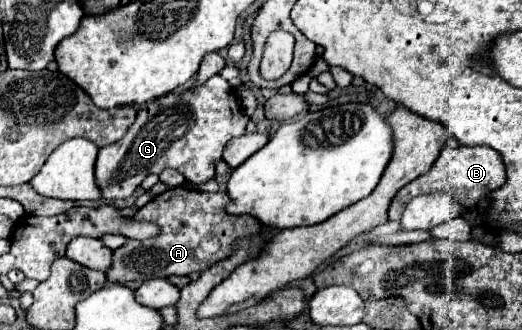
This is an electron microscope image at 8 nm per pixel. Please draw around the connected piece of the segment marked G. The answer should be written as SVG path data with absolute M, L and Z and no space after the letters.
M212 76L200 86L170 92L138 110L136 122L122 140L100 148L96 160L96 184L102 198L128 198L148 174L174 168L192 184L216 176L214 162L222 158L224 146L244 134L248 116L242 112L232 86L222 76Z

